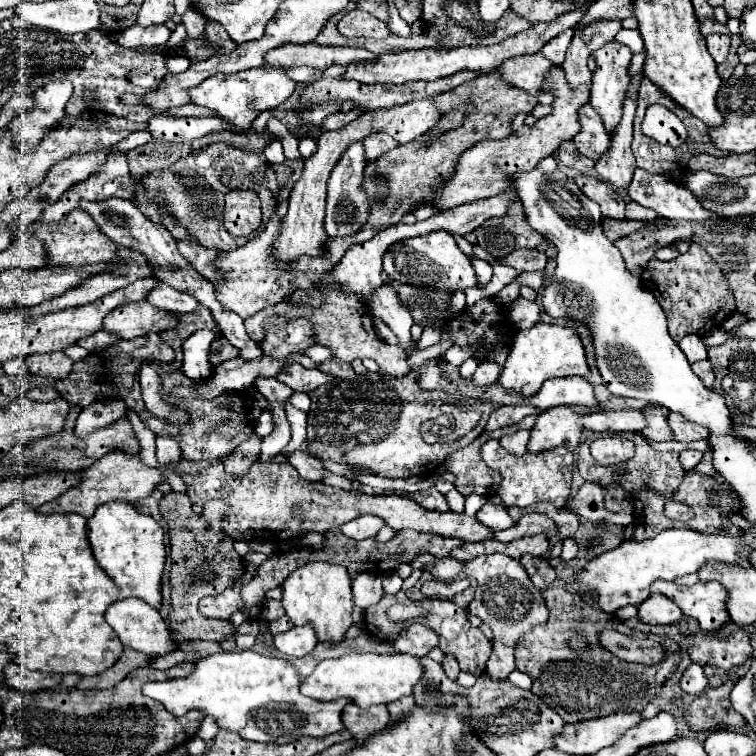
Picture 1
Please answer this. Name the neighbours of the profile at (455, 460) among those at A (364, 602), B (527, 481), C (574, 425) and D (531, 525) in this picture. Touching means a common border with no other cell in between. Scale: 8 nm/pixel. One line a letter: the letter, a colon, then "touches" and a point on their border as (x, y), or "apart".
A: apart
B: touches (488, 465)
C: touches (534, 423)
D: apart

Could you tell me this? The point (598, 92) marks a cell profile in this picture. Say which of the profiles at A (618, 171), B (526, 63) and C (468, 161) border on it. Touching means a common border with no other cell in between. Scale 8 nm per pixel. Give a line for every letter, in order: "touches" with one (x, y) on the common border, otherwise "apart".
A: touches (620, 116)
B: apart
C: touches (590, 93)

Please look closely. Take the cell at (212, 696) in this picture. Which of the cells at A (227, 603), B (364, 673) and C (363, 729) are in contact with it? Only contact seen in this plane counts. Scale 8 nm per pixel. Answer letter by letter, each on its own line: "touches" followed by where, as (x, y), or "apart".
A: apart
B: touches (318, 699)
C: touches (340, 716)

